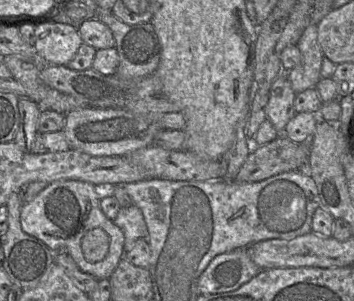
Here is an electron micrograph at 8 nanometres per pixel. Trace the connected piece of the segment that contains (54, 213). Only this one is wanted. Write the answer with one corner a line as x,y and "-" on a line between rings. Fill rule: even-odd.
79,180
51,182
30,202
21,207
22,230
42,241
53,252
67,252
80,270
98,280
109,279
124,256
124,234
107,218
99,206
100,189
91,183
-
102,228
109,236
109,248
103,260
88,262
81,250
81,240
87,231

